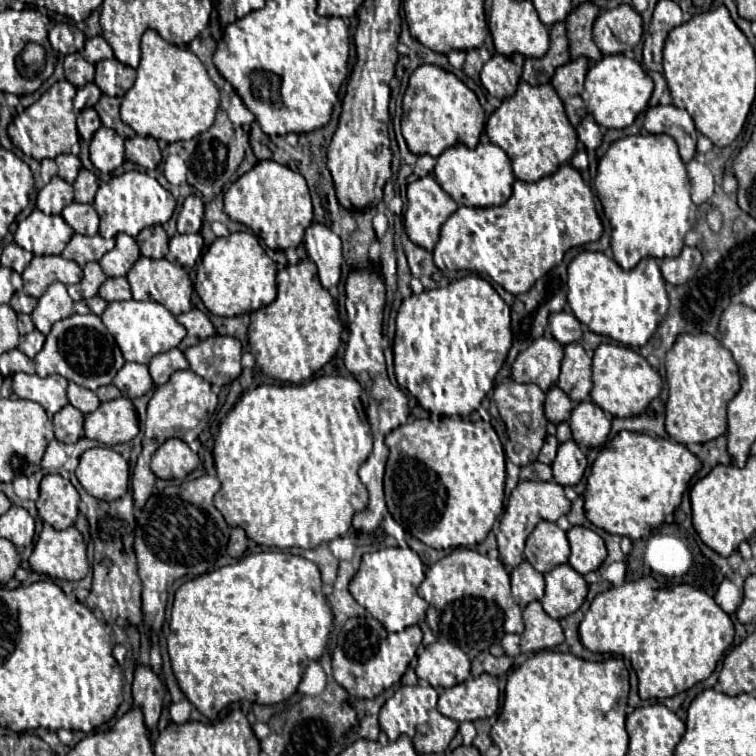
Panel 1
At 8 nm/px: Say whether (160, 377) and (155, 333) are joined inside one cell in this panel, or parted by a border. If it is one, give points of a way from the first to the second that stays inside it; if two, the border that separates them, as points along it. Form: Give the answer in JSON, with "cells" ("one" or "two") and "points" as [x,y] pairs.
{"cells":"two","points":[[148,365],[151,362],[151,359],[155,357],[155,355],[160,355],[161,353],[171,351],[171,349],[178,348]]}

